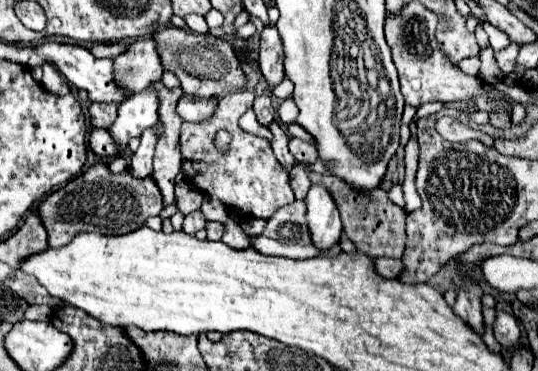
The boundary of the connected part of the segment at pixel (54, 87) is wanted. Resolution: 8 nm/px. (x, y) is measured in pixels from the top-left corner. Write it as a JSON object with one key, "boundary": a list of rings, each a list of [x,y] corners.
{"boundary":[[[45,63],[41,69],[43,69],[43,79],[41,79],[43,89],[47,89],[49,93],[55,93],[55,95],[71,93],[69,85],[67,85],[67,79],[51,63]]]}

